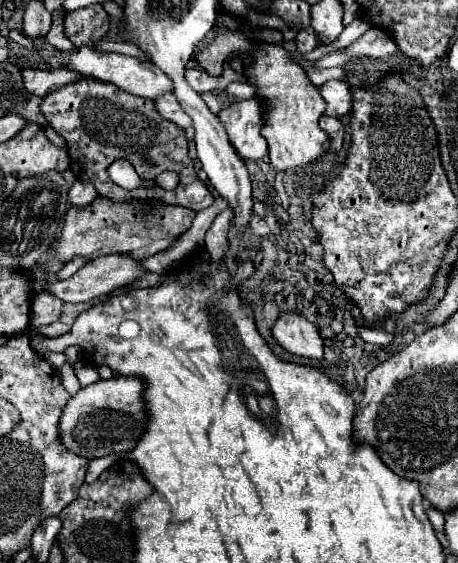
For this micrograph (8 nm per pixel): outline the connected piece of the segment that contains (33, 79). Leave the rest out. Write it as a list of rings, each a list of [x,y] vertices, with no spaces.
[[[69,68],[63,70],[23,70],[23,84],[27,88],[27,92],[35,94],[35,96],[47,96],[55,86],[65,86],[71,82],[79,82],[85,76],[81,76],[79,72],[69,72]]]

